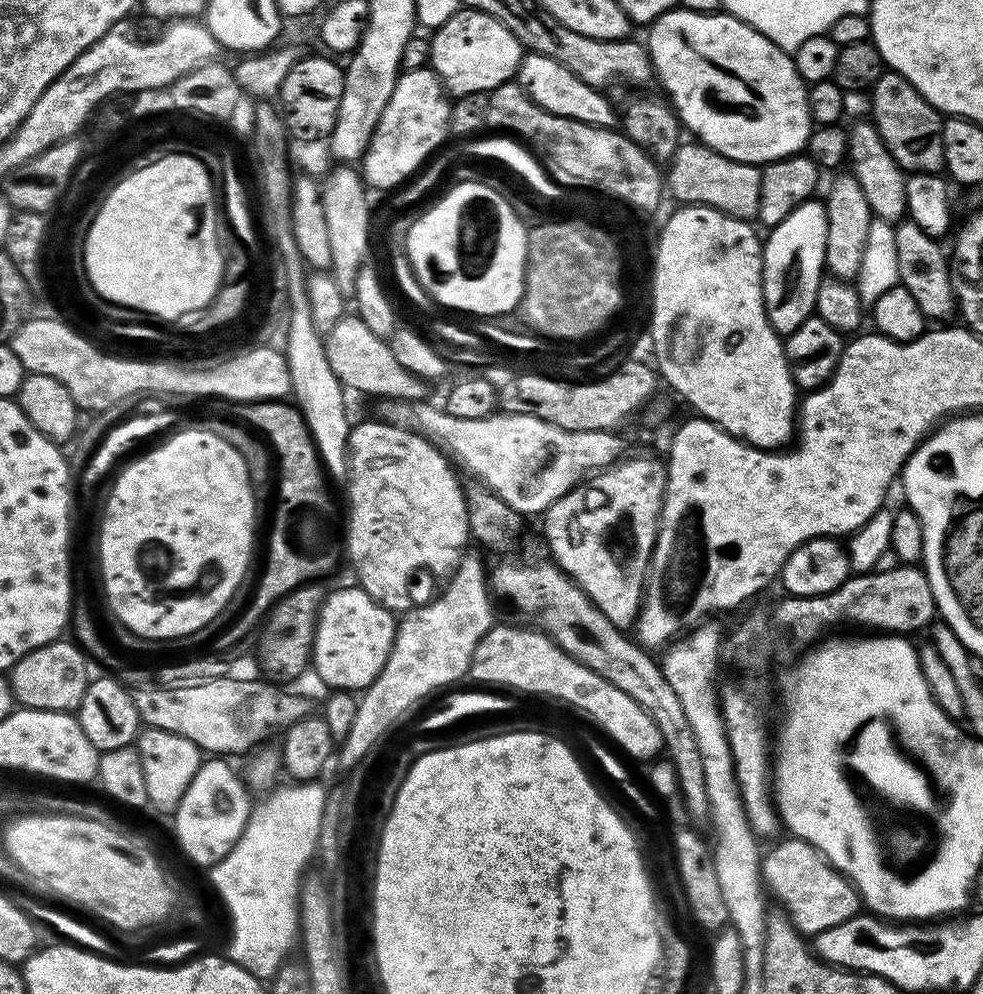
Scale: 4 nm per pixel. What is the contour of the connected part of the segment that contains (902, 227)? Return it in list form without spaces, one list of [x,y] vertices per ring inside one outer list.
[[[905,218],[895,225],[896,237],[894,238],[894,246],[898,254],[898,274],[900,275],[899,287],[910,290],[911,296],[918,301],[918,306],[922,306],[922,314],[929,321],[944,322],[948,315],[955,313],[958,308],[956,301],[956,292],[952,288],[952,269],[950,267],[949,253],[944,253],[944,248],[937,237],[926,234],[922,230],[922,226],[918,226],[910,218]]]

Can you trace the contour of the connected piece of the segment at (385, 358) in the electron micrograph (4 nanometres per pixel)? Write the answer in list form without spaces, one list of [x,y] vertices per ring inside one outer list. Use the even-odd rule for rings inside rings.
[[[356,314],[343,316],[338,322],[338,326],[334,326],[334,330],[326,333],[323,342],[325,361],[330,364],[330,368],[345,389],[351,390],[353,388],[354,391],[365,392],[368,396],[380,396],[379,398],[383,398],[385,401],[415,402],[425,399],[425,383],[410,370],[406,370],[406,367],[394,358],[389,341],[374,334]]]

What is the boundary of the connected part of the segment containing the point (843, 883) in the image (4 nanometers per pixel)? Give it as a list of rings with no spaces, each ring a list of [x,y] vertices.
[[[787,838],[781,844],[765,851],[762,856],[762,880],[776,895],[783,915],[787,916],[797,932],[815,938],[822,930],[838,926],[861,911],[862,901],[856,888],[845,876],[833,868],[824,855],[804,840]]]

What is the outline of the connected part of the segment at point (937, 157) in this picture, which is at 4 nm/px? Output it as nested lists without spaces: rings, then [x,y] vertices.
[[[885,70],[880,75],[878,82],[870,90],[871,96],[871,123],[876,125],[878,134],[882,142],[886,142],[886,150],[890,150],[894,162],[898,162],[898,166],[904,169],[906,162],[918,162],[922,158],[928,168],[933,168],[937,174],[943,173],[946,150],[942,142],[945,121],[942,113],[930,101],[922,98],[920,91],[909,80],[902,78],[902,74],[891,70]]]

